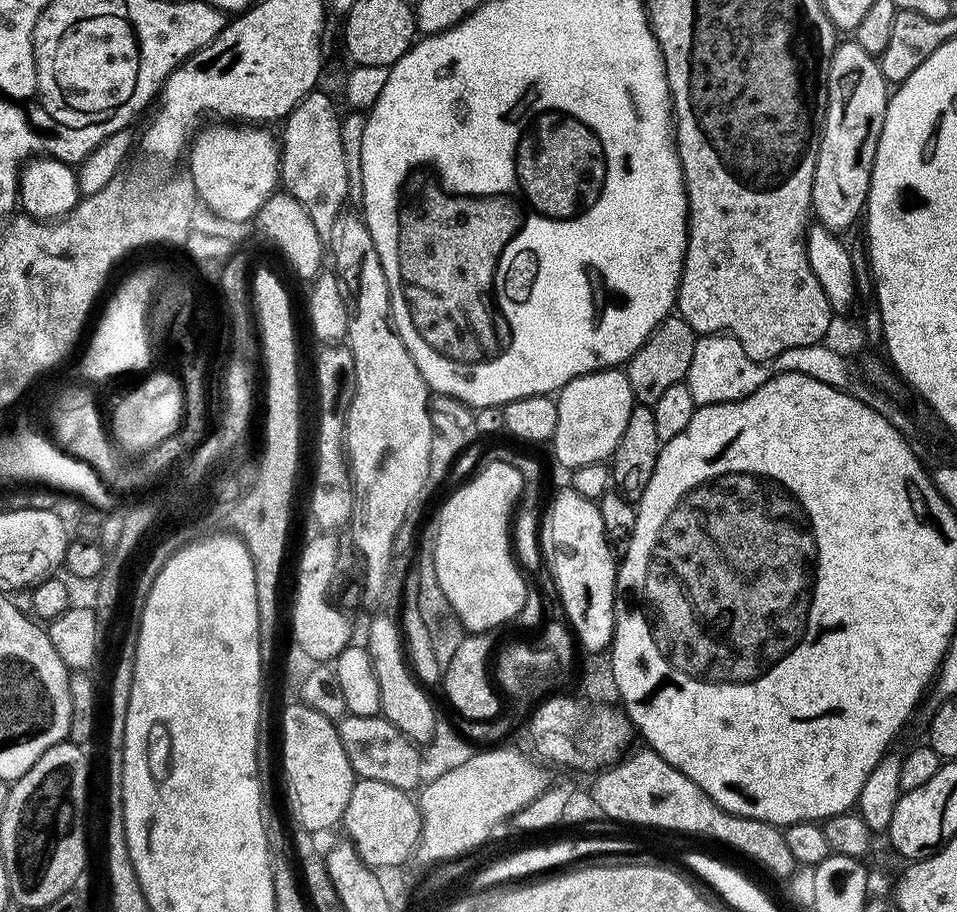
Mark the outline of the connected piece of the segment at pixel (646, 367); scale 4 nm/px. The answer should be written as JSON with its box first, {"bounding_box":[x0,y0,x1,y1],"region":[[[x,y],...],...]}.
{"bounding_box":[626,314,697,405],"region":[[[679,314],[670,315],[656,325],[650,338],[646,338],[646,342],[628,359],[626,365],[632,399],[636,404],[654,405],[669,386],[687,381],[697,337],[696,331]]]}

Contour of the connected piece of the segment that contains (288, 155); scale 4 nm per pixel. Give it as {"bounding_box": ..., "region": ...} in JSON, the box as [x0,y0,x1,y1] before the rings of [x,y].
{"bounding_box":[279,90,348,238],"region":[[[323,90],[311,92],[306,98],[302,98],[302,102],[298,102],[298,106],[283,121],[284,140],[279,141],[280,145],[280,184],[283,191],[287,195],[293,196],[298,202],[302,202],[302,206],[306,210],[306,214],[310,214],[310,222],[314,222],[314,230],[318,230],[318,234],[325,238],[331,237],[337,231],[338,221],[341,219],[342,213],[345,211],[344,203],[348,200],[348,152],[344,149],[344,132],[340,129],[340,116],[336,113],[336,104],[327,96]]]}

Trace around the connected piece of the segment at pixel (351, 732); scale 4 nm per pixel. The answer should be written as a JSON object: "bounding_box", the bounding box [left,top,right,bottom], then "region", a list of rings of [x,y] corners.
{"bounding_box":[337,713,422,792],"region":[[[348,713],[337,721],[342,748],[351,768],[359,779],[386,782],[407,792],[415,791],[422,782],[420,776],[421,749],[406,738],[393,723],[381,715],[364,716]]]}

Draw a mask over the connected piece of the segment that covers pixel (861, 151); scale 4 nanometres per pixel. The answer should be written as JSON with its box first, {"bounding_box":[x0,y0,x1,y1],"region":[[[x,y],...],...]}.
{"bounding_box":[811,39,890,234],"region":[[[855,39],[837,43],[832,62],[828,67],[828,95],[824,104],[824,128],[819,133],[820,149],[818,162],[814,166],[814,186],[812,187],[811,215],[823,228],[844,234],[847,228],[856,224],[856,219],[861,219],[868,203],[870,178],[874,158],[878,154],[878,142],[882,138],[882,126],[886,122],[886,110],[890,99],[890,85],[885,80],[880,69],[877,57],[866,54],[862,46],[856,44]]]}

